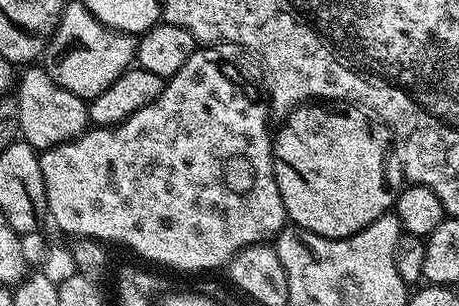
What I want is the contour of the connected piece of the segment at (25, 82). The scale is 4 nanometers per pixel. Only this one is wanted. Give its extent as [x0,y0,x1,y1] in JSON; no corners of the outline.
[16,67,88,151]

